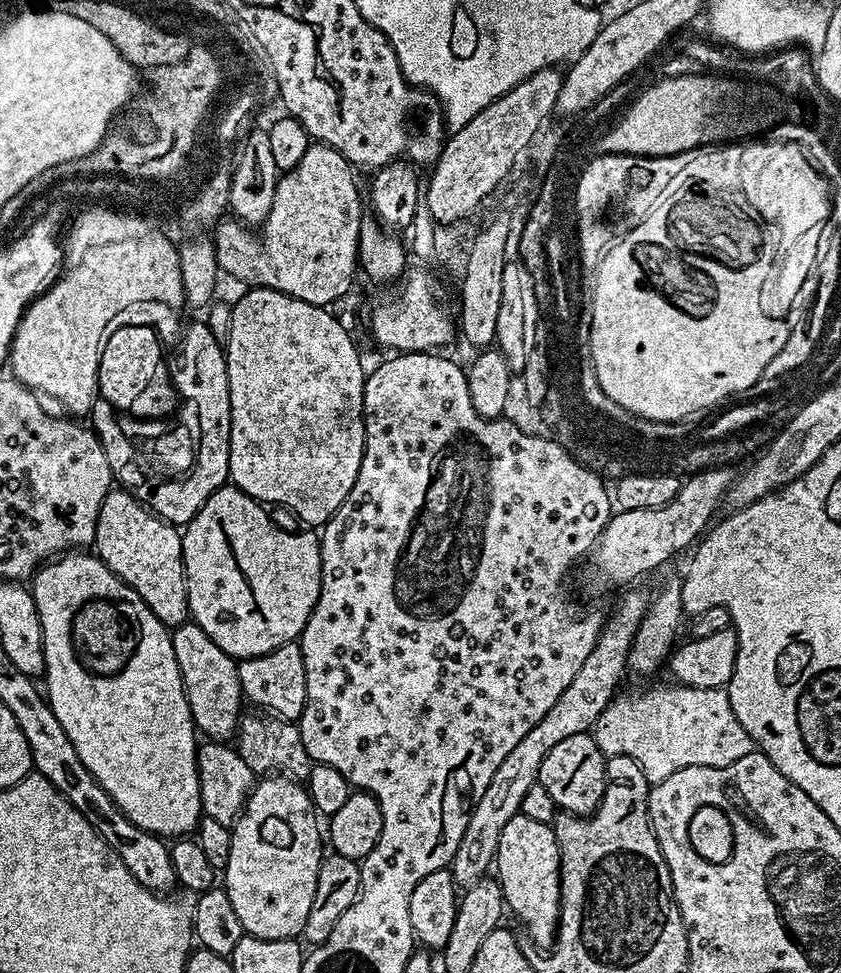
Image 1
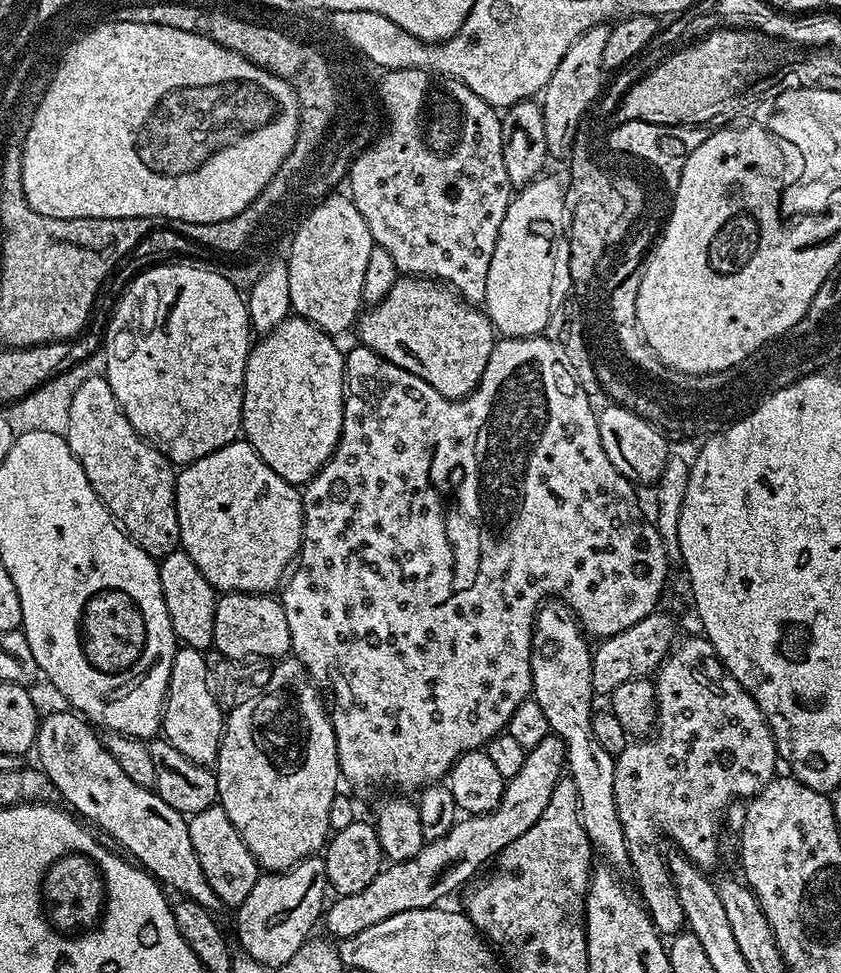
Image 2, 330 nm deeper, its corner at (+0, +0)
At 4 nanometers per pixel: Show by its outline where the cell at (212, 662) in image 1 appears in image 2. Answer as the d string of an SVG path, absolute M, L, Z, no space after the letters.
M182 550L163 557L159 565L162 594L177 641L186 648L211 649L214 638L214 610L218 599L216 589L210 582L206 582L206 574L202 574L202 570L194 566L194 558L190 558L190 554Z

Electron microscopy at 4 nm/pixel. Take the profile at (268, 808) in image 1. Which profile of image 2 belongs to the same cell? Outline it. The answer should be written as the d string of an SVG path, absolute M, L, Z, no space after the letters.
M284 658L273 667L270 682L266 682L264 692L258 694L258 698L254 698L250 702L242 702L242 706L231 709L224 722L224 737L220 743L220 753L214 765L216 781L218 782L218 804L219 807L226 810L230 822L234 822L234 830L238 830L242 834L250 854L254 854L256 863L260 865L261 869L270 872L285 872L287 868L293 868L295 864L302 862L308 856L317 855L325 847L330 836L328 826L330 802L334 802L334 798L338 794L339 788L336 787L342 784L342 777L338 766L338 746L334 738L332 718L326 707L325 697L323 695L320 697L319 694L321 695L317 685L304 669L304 663L295 658Z

